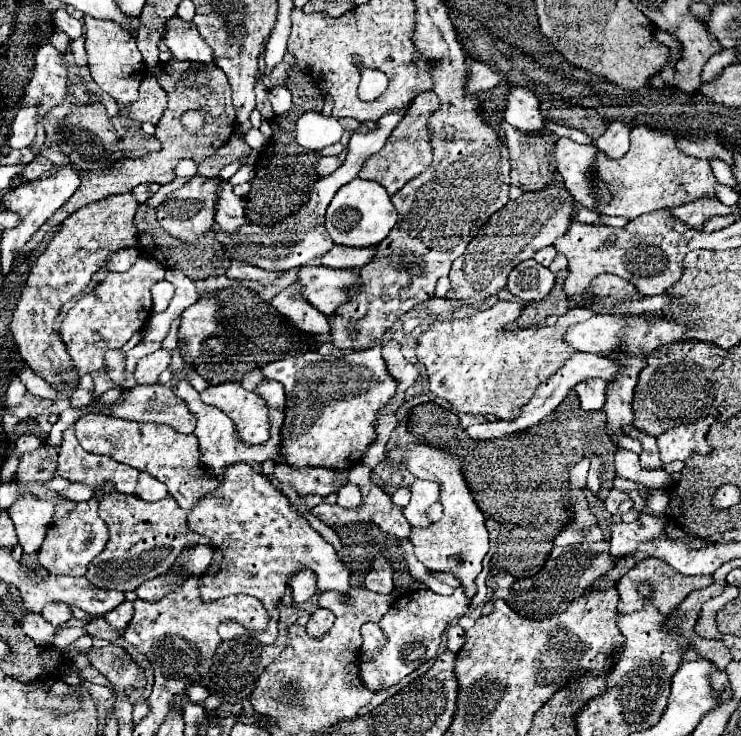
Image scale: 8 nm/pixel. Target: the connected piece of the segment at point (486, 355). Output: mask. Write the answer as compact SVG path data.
M499 301L497 305L493 305L487 311L479 311L473 317L467 319L453 319L453 321L435 321L421 337L417 343L417 359L427 367L429 373L429 389L449 401L457 411L467 413L467 415L493 415L497 419L515 419L519 415L519 409L533 397L535 389L549 379L571 355L573 349L563 343L561 335L567 331L567 327L571 323L577 321L585 321L591 315L595 315L595 311L591 311L589 307L583 309L571 309L567 315L563 315L557 325L549 327L549 325L533 325L533 329L513 329L513 331L505 331L503 327L507 323L513 323L519 313L523 311L523 307L515 301Z

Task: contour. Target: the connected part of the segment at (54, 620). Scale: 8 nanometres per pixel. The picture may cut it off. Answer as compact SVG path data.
M55 603L54 605L47 605L43 611L41 611L43 619L49 621L51 625L61 625L65 623L67 619L71 619L71 609L65 605L65 603Z

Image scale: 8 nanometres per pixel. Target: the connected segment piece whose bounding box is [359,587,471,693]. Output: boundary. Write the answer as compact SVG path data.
M457 587L453 595L443 597L433 593L431 589L421 589L421 591L409 591L401 597L395 599L395 603L389 607L389 611L383 615L379 621L379 627L383 635L387 637L387 643L381 647L377 655L371 655L367 661L365 653L359 657L359 679L361 683L377 693L383 691L383 687L391 687L399 683L405 675L415 671L419 665L425 661L433 659L437 653L437 647L441 643L441 635L445 633L445 627L449 625L451 619L461 617L469 609L469 599L465 597L463 589Z

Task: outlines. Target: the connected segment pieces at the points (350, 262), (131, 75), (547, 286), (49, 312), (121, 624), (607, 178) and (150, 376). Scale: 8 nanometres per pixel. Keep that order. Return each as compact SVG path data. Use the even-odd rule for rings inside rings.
M333 245L327 255L319 259L319 265L331 267L331 269L355 269L367 265L367 261L373 259L377 247L363 247L363 249L353 249L353 247L339 247Z
M89 15L83 17L83 25L85 25L87 67L91 71L93 81L105 93L109 93L117 101L117 105L127 105L127 103L135 101L139 97L141 79L145 77L143 59L135 45L135 39L131 35L127 35L127 31L123 31L117 23L101 21L101 19L95 19Z
M527 259L513 267L507 279L507 289L511 295L523 299L525 303L541 301L551 291L553 281L555 275L547 267L535 263L535 259Z
M131 191L109 195L107 199L81 207L61 223L61 229L55 233L47 249L39 255L35 267L31 267L19 303L13 311L9 331L25 363L35 371L35 375L45 379L55 391L77 389L79 375L77 369L73 367L73 361L63 341L53 329L53 321L59 315L63 303L83 293L83 289L91 281L91 275L99 271L107 255L113 255L119 249L135 245L137 229L133 217L137 213L137 207L139 203Z
M125 601L117 609L107 613L105 619L113 629L125 629L127 623L131 621L131 615L133 615L133 605L131 605L131 601Z
M639 125L631 133L631 149L619 161L607 159L593 145L579 145L561 137L555 145L557 169L565 179L565 187L575 201L587 209L599 209L603 215L621 215L629 221L665 207L679 207L699 197L715 199L717 179L709 161L683 155L671 133ZM595 193L599 199L595 199Z
M159 349L143 359L139 359L137 367L135 367L135 379L139 385L153 385L157 383L159 375L169 367L171 361L171 353L167 349Z

